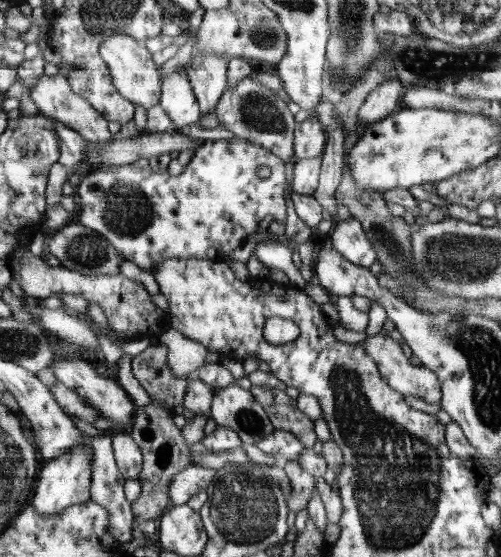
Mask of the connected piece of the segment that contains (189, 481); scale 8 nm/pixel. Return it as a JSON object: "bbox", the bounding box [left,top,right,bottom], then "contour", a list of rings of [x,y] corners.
{"bbox":[169,464,217,506],"contour":[[[191,464],[184,470],[181,470],[172,479],[169,495],[171,506],[182,506],[195,494],[205,490],[211,483],[217,470],[211,468],[198,467]]]}

